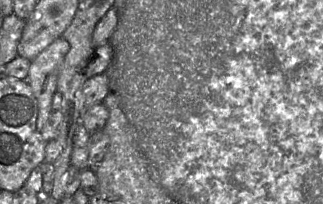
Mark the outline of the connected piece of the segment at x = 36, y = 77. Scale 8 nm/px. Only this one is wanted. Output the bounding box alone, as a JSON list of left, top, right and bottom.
[25,38,69,132]

